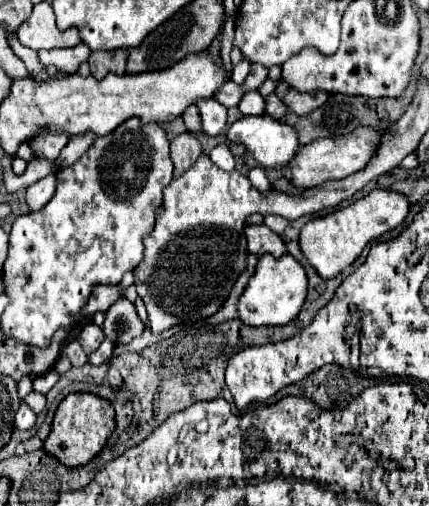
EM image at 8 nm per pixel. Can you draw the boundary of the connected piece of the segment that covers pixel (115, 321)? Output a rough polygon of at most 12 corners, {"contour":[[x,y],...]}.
{"contour":[[120,298],[104,320],[104,334],[126,344],[144,332],[136,306]]}

